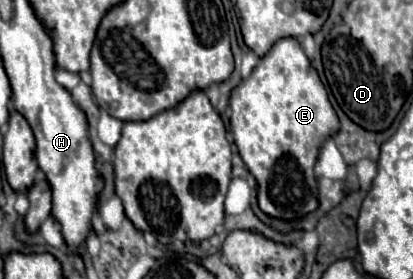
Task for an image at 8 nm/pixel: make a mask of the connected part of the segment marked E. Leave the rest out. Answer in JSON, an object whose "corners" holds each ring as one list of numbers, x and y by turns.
{"corners":[[297,39,277,41,257,69,231,91,231,131,257,181,257,205,265,215,293,221,319,207,315,161,323,141,339,131,339,119]]}

